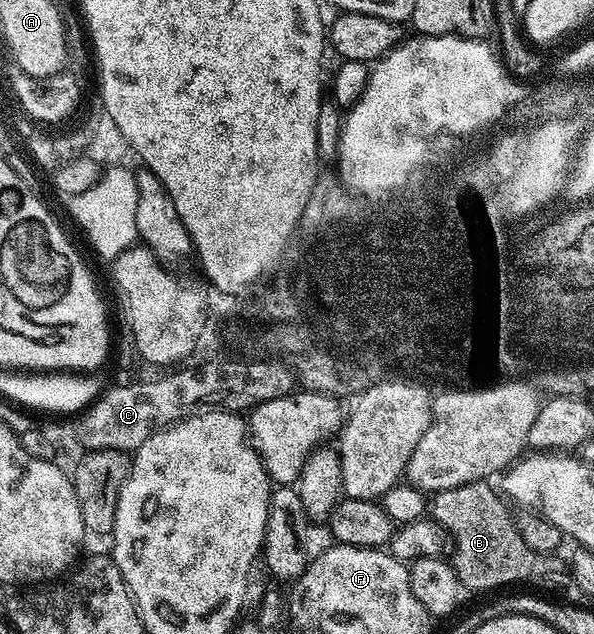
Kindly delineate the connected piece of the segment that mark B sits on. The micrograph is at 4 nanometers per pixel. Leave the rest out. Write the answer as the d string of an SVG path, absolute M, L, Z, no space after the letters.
M486 480L472 481L436 493L431 501L432 518L443 525L452 542L455 541L451 564L462 586L466 590L487 591L511 583L566 574L568 560L557 553L535 551L523 539L516 520L511 519L504 498L499 493L497 495L489 484Z

